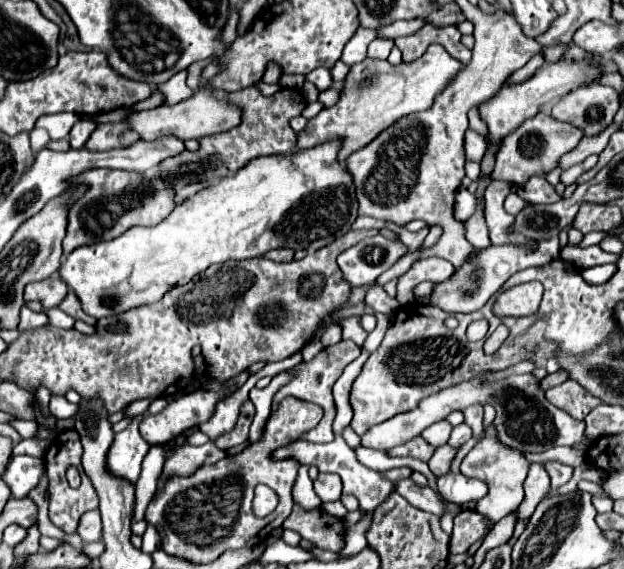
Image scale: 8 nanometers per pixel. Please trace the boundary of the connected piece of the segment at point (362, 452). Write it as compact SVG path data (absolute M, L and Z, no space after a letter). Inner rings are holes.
M359 446L354 450L358 461L368 468L379 472L385 472L398 467L410 467L414 471L421 472L428 478L428 485L437 493L436 477L430 472L428 464L422 460L412 457L392 457L385 451L374 450Z

